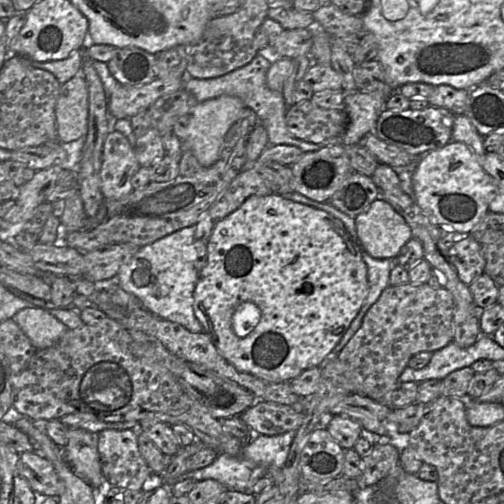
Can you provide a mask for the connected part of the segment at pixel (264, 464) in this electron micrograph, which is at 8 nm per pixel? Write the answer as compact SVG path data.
M294 430L275 436L254 434L251 441L246 441L243 444L239 455L230 456L219 453L219 456L212 464L205 468L188 471L179 480L193 479L199 481L214 479L226 486L227 489L241 493L251 493L253 486L259 479L265 477L269 469L282 469L284 467L295 436L296 431Z

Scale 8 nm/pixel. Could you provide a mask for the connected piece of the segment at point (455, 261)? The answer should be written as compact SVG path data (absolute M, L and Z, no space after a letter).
M471 236L460 239L449 247L449 262L457 271L459 279L470 285L484 273L485 259L481 244Z

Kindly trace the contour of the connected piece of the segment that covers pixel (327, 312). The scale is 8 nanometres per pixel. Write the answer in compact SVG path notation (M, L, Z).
M279 194L252 195L238 209L222 219L212 231L208 240L207 262L199 272L194 291L195 315L219 353L236 369L268 382L290 381L304 370L320 366L359 313L369 293L368 270L363 260L363 250L357 237L353 237L339 219L324 210L292 201Z

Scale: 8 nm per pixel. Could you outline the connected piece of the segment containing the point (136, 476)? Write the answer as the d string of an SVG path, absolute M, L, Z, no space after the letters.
M106 429L98 433L101 469L111 486L141 489L153 474L140 452L138 433L132 429Z

